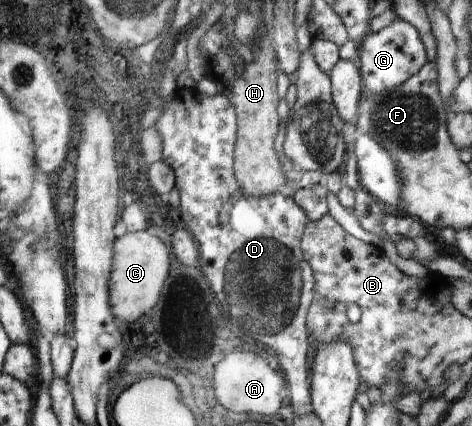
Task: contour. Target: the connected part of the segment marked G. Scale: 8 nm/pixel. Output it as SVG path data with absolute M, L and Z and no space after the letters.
M400 18L394 19L388 27L384 27L378 33L366 35L358 43L358 48L357 64L362 77L364 93L372 93L372 95L387 94L389 91L398 89L404 85L404 81L416 75L428 62L428 53L418 29Z

